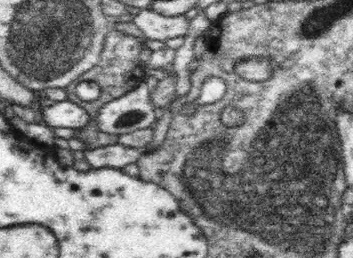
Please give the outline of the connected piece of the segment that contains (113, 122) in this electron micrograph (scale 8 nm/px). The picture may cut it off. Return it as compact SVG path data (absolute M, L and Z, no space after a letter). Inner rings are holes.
M140 83L128 94L101 106L98 126L102 131L118 135L153 127L158 120L155 109L150 91Z

